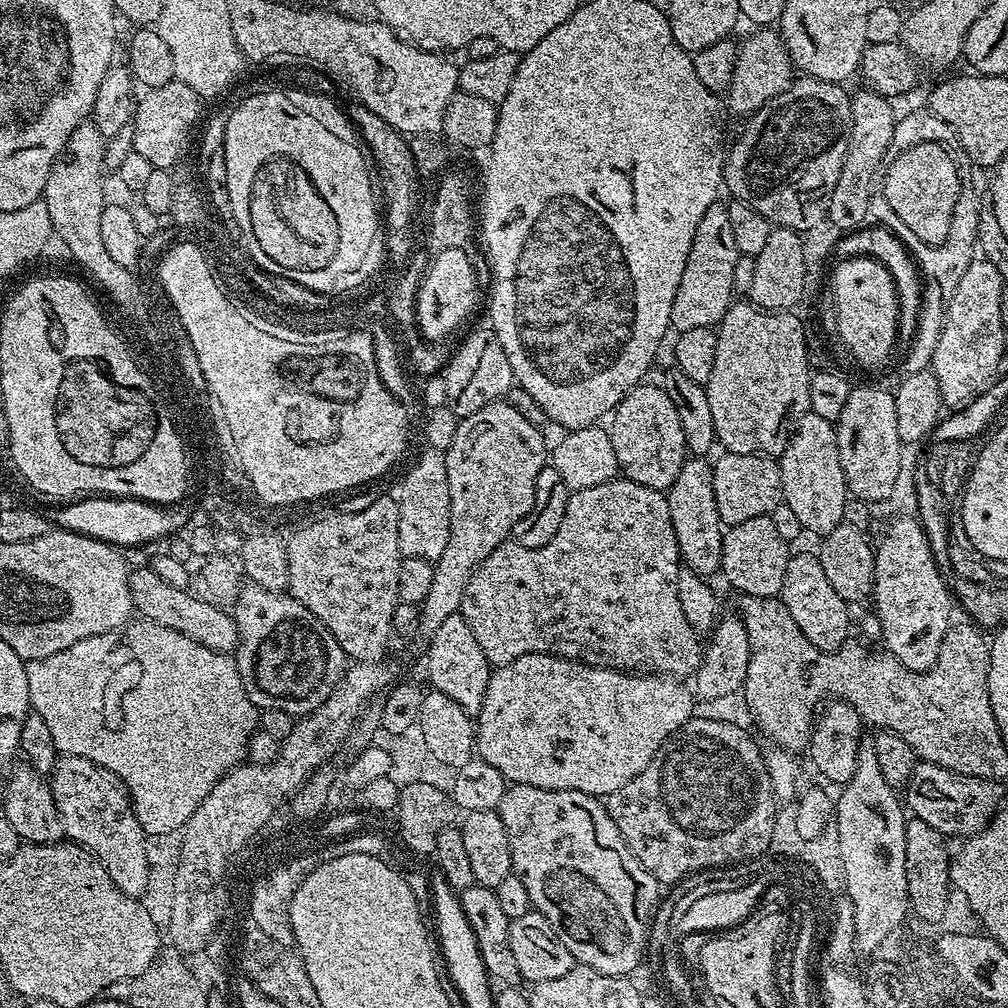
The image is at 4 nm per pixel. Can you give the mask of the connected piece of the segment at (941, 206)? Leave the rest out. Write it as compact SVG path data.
M916 143L902 152L883 176L886 202L912 234L928 245L940 245L951 235L960 193L960 175L944 145Z

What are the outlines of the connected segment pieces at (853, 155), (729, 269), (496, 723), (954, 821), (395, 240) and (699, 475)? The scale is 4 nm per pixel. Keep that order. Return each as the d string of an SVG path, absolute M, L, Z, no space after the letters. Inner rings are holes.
M877 92L851 93L852 125L850 138L846 146L846 158L842 162L842 174L838 174L838 182L834 186L834 194L830 194L828 203L828 220L841 233L847 234L863 225L868 220L867 207L870 203L870 184L875 170L883 154L890 145L890 138L894 138L894 126L898 119L898 112L892 109L893 101L887 96L879 96Z
M712 204L710 210L702 214L698 230L694 230L694 242L690 242L686 270L682 270L682 282L678 282L678 294L674 294L671 327L677 333L719 325L721 318L728 313L728 309L734 303L734 262L738 262L740 255L738 246L734 246L728 204Z
M547 652L526 654L509 664L499 665L489 675L486 686L486 698L482 702L482 710L475 725L475 747L478 749L479 759L490 762L494 770L503 774L505 781L512 784L538 786L546 790L578 790L582 794L590 794L597 798L607 798L614 790L626 786L656 757L656 753L664 747L665 740L673 732L679 732L687 720L693 719L691 691L683 688L681 681L676 678L665 678L659 674L633 674L631 672L617 672L615 668L593 668L592 665L579 660L566 660L563 656L549 656Z
M919 761L904 790L909 813L938 830L943 836L967 838L981 832L1005 801L1005 783L960 775L933 763Z
M352 102L352 105L346 108L346 115L352 121L352 126L356 129L363 147L370 153L370 160L378 173L379 183L380 180L384 183L382 200L383 203L384 200L388 203L388 216L386 212L387 255L393 256L396 260L402 260L401 262L407 261L414 251L412 223L416 220L416 195L420 192L421 184L416 175L414 158L408 140L405 133L390 126L390 122L386 122L386 118L378 118L378 114L374 114L374 110L370 110L362 103ZM378 171L380 171L380 176Z
M704 458L685 459L682 470L678 470L678 478L674 478L666 495L681 561L700 577L708 578L711 572L719 573L725 529L720 523L718 502L714 502L712 464Z

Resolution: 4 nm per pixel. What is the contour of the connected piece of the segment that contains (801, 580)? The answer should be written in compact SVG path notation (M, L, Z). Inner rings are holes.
M800 552L789 555L786 574L782 577L782 590L778 597L790 610L798 630L810 638L814 646L823 652L836 652L849 639L848 636L848 608L849 601L838 598L834 586L826 579L822 570L819 555Z

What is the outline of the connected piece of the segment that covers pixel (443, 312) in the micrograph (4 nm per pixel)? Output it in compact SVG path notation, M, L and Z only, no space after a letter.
M451 248L431 257L416 298L416 323L429 341L440 342L468 316L476 300L476 272L464 248Z

